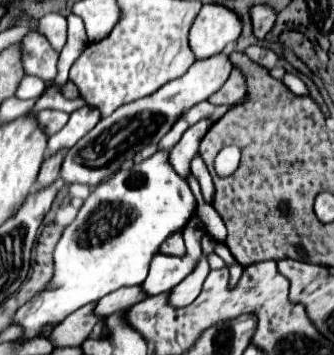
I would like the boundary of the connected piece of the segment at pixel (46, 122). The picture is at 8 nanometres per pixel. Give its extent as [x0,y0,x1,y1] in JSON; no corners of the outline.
[35,109,69,137]

